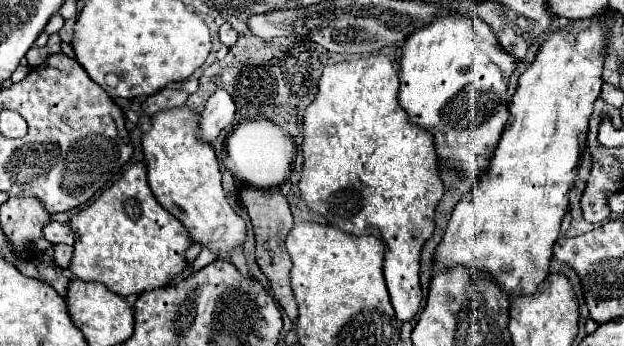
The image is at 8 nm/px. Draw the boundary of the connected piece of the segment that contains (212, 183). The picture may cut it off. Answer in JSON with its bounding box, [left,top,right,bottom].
[143,107,247,261]

